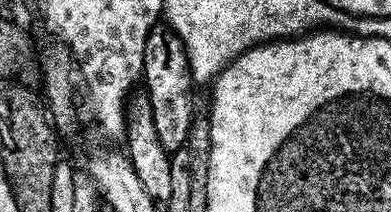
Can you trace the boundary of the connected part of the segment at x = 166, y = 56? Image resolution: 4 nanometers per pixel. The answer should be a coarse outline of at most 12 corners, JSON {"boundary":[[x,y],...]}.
{"boundary":[[158,24],[143,79],[158,138],[186,145],[195,121],[189,56]]}

